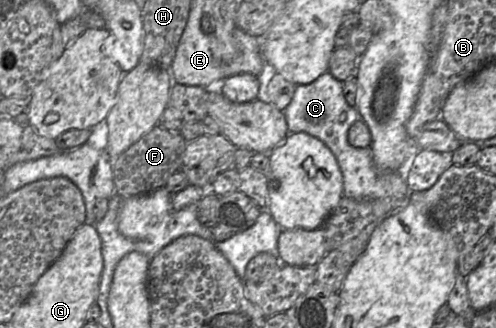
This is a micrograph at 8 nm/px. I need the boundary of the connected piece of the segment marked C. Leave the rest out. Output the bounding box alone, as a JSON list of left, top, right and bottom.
[283,72,411,211]

